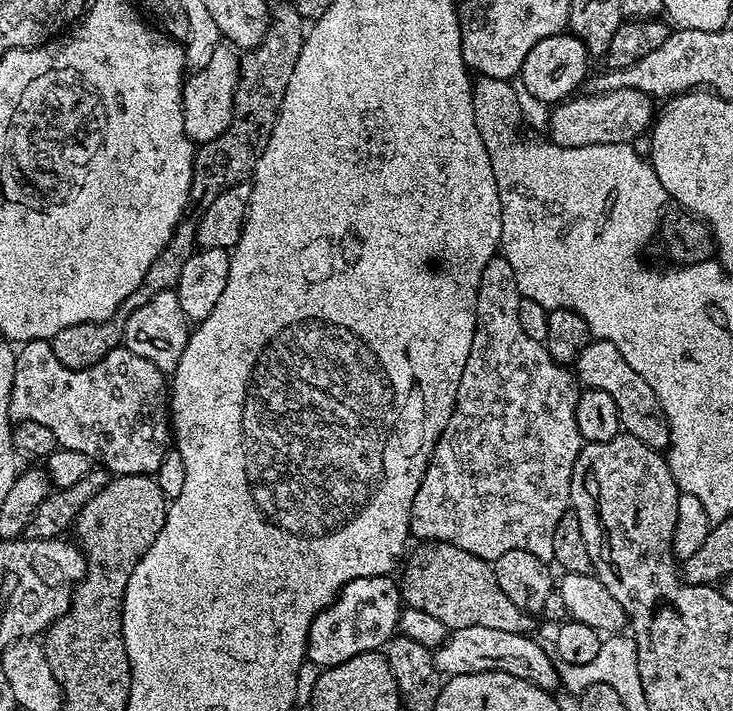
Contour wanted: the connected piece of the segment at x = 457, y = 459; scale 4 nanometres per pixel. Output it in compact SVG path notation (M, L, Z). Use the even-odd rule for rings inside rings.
M497 254L490 262L486 262L486 270L482 270L482 282L476 303L474 342L470 346L470 358L466 358L466 370L462 370L462 382L458 382L456 405L450 414L450 422L446 426L446 430L442 430L440 441L434 446L432 456L428 459L428 469L418 486L418 494L414 494L414 502L408 519L408 531L417 541L452 543L489 562L502 558L502 554L506 554L506 550L526 550L539 560L554 561L554 526L558 526L558 518L562 518L562 514L569 511L570 482L574 462L578 458L580 449L586 443L578 430L576 421L577 381L565 365L558 363L548 353L547 347L541 341L526 338L522 325L518 323L518 305L520 305L521 299L518 286L514 282L514 270L510 270L510 262L504 255Z

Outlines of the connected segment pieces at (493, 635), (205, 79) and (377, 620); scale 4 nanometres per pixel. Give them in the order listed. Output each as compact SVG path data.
M485 626L454 629L445 635L440 647L435 649L434 659L437 672L445 677L479 672L501 672L510 674L514 678L522 678L538 686L543 692L555 693L561 687L557 661L550 655L549 649L547 652L531 635L507 633Z
M219 46L206 66L195 69L184 82L184 129L197 145L218 138L232 121L234 90L240 77L240 56L232 46Z
M391 575L354 578L341 588L339 596L312 620L306 656L319 668L333 668L363 652L383 649L400 622L400 589Z

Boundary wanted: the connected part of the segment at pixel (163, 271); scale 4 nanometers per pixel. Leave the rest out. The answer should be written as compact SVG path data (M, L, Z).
M185 218L174 230L170 242L166 242L162 254L158 254L158 258L154 258L154 266L150 266L150 270L146 270L146 278L142 278L138 290L134 290L134 294L130 294L130 298L126 298L126 302L122 302L122 306L118 306L118 310L110 319L97 324L66 326L66 330L58 330L58 334L52 336L50 343L54 350L54 358L58 358L58 362L62 362L62 366L73 370L82 370L94 366L94 362L102 362L102 358L106 358L106 354L110 354L110 350L121 347L124 339L124 327L130 316L140 306L145 306L146 302L150 302L155 295L175 289L178 278L182 278L182 269L186 267L186 262L190 262L190 258L197 248L196 220Z

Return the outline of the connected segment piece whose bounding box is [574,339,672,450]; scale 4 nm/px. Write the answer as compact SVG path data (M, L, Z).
M597 339L589 342L586 350L578 354L574 376L584 388L606 390L606 394L614 398L621 429L627 435L638 438L638 442L646 442L646 446L657 450L667 449L671 445L672 430L666 414L660 409L658 394L654 394L654 390L650 390L650 382L646 382L646 378L642 378L642 374L638 374L638 370L634 370L634 366L630 366L626 358L622 358L622 350L618 350L614 342Z

